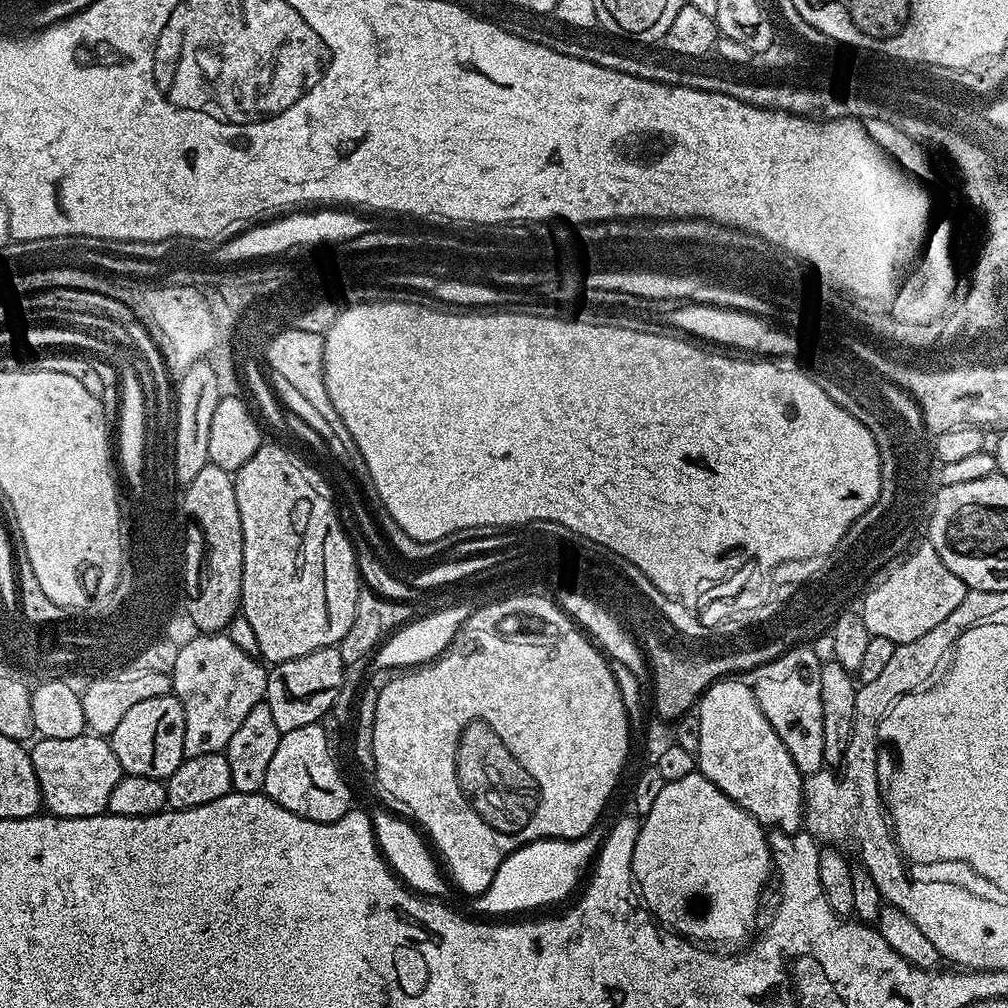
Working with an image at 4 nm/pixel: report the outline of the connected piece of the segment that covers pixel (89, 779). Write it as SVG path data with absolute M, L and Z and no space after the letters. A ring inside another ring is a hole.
M95 734L78 738L40 738L31 745L30 755L43 807L61 818L101 815L107 809L110 790L122 775L111 743Z

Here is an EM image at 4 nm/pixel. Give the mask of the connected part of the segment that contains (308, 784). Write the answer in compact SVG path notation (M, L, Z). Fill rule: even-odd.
M323 723L298 726L298 730L283 733L266 769L263 795L307 820L329 824L345 816L353 807L352 792L332 752L334 745L328 740Z

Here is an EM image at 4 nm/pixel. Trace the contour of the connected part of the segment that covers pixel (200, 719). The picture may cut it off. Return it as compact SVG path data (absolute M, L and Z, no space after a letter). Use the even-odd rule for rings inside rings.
M199 634L192 641L180 644L178 662L172 671L172 690L182 702L186 714L186 734L184 735L185 757L211 752L224 752L234 730L242 726L243 719L255 704L265 699L268 690L268 672L263 663L256 664L255 655L244 652L226 634Z

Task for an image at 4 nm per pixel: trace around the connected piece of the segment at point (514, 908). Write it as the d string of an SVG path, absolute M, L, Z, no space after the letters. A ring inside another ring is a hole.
M593 835L576 840L536 840L514 849L499 862L490 885L476 899L477 908L488 914L508 914L530 910L564 899L576 886L578 878L597 851Z

